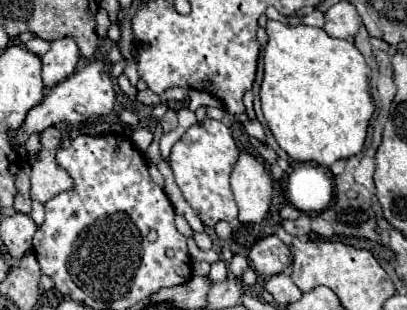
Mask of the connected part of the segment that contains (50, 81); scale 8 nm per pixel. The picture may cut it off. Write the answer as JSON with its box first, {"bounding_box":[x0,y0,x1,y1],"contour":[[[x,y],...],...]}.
{"bounding_box":[42,37,80,87],"contour":[[[62,37],[52,41],[52,47],[46,55],[42,55],[42,81],[46,87],[54,87],[76,71],[80,61],[78,47],[70,37]]]}

